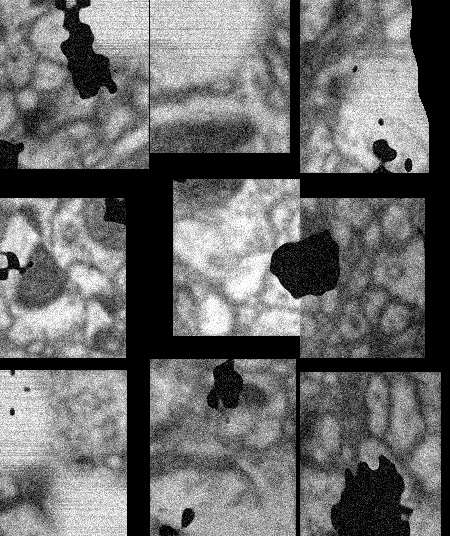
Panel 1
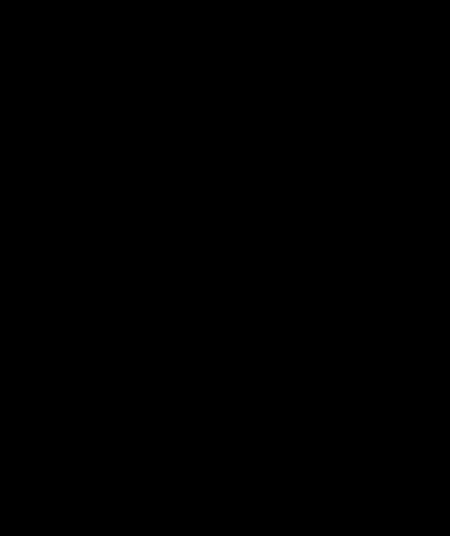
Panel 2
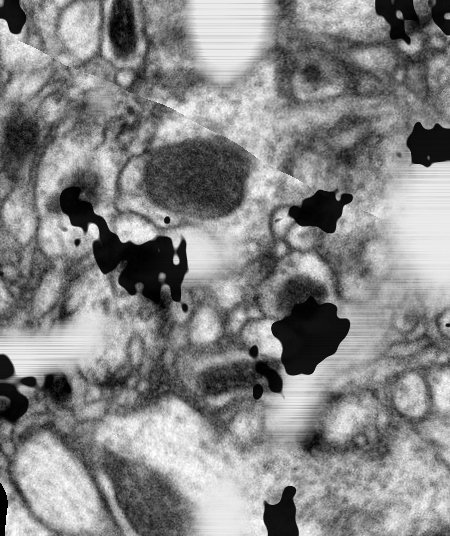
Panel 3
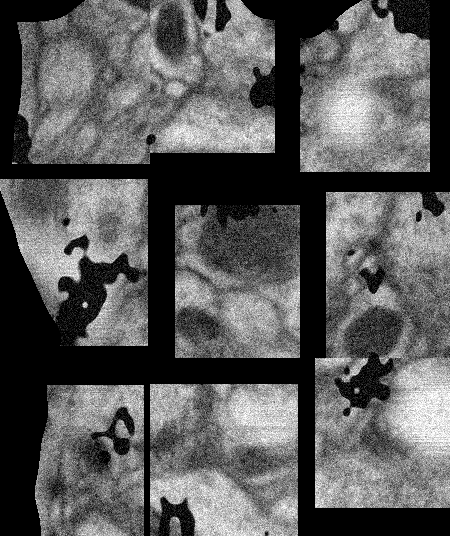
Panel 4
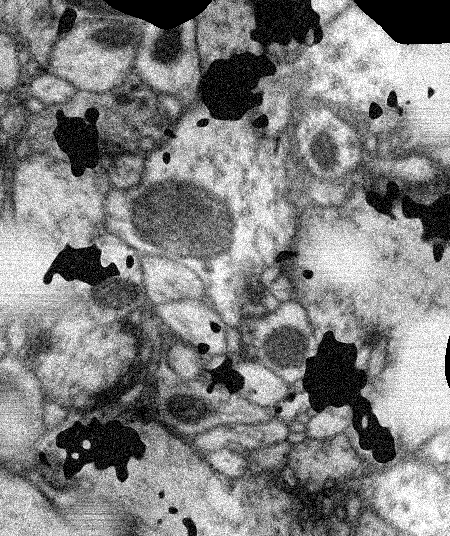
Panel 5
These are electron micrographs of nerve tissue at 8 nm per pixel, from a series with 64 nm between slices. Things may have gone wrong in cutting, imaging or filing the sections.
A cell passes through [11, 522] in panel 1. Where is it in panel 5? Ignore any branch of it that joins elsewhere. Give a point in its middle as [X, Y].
[16, 522]

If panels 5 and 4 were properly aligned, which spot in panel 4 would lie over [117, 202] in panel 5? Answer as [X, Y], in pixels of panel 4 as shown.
[184, 235]

